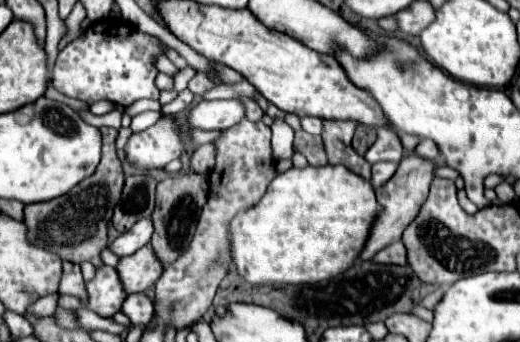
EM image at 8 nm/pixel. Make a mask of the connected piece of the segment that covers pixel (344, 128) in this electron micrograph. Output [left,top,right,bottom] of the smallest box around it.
[323,120,371,180]

